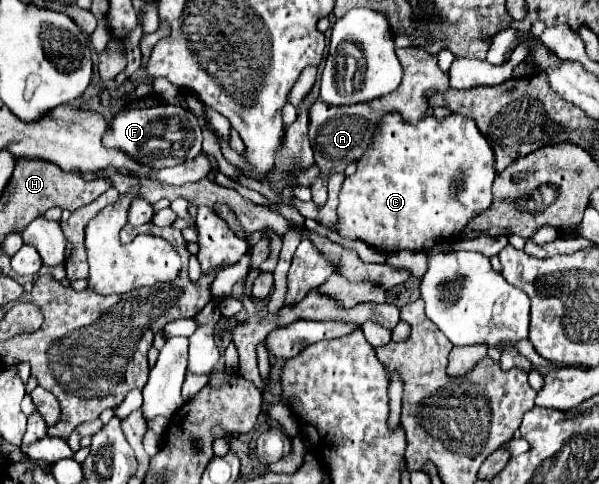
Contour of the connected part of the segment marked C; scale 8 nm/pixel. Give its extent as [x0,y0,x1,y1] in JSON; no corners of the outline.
[335,113,497,253]

